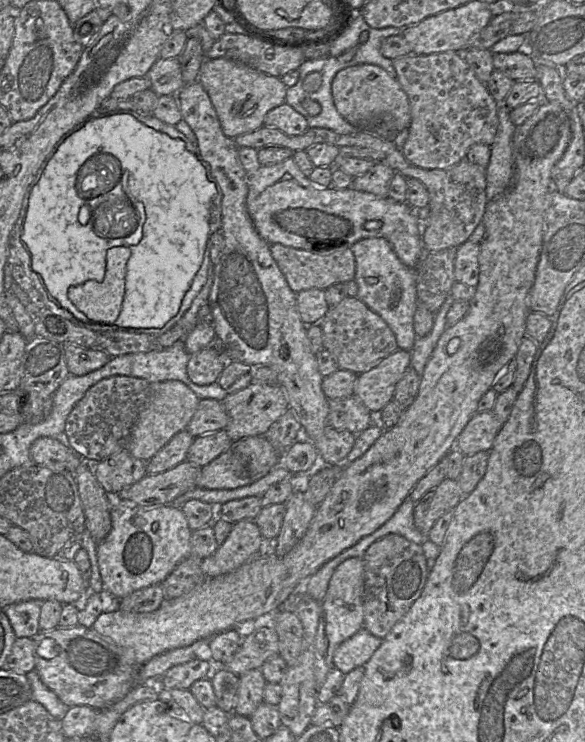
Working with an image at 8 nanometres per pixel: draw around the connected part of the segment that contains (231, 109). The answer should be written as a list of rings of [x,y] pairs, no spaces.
[[[227,58],[205,59],[198,82],[210,97],[223,133],[232,139],[264,126],[265,115],[285,102],[288,89],[280,78]]]

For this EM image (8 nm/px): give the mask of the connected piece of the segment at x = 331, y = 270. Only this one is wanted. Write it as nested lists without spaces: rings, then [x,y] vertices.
[[[276,243],[270,245],[270,252],[289,287],[296,294],[312,288],[325,290],[335,283],[345,283],[354,280],[355,277],[356,262],[349,246],[309,251]]]

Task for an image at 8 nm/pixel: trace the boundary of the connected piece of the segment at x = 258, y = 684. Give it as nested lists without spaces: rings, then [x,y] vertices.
[[[252,669],[241,674],[238,702],[233,713],[249,718],[264,702],[263,693],[266,683],[260,669]]]

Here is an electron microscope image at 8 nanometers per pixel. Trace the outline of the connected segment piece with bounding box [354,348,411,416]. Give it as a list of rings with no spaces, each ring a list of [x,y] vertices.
[[[398,348],[369,371],[358,374],[354,396],[376,416],[394,399],[396,384],[410,367],[410,351]]]

